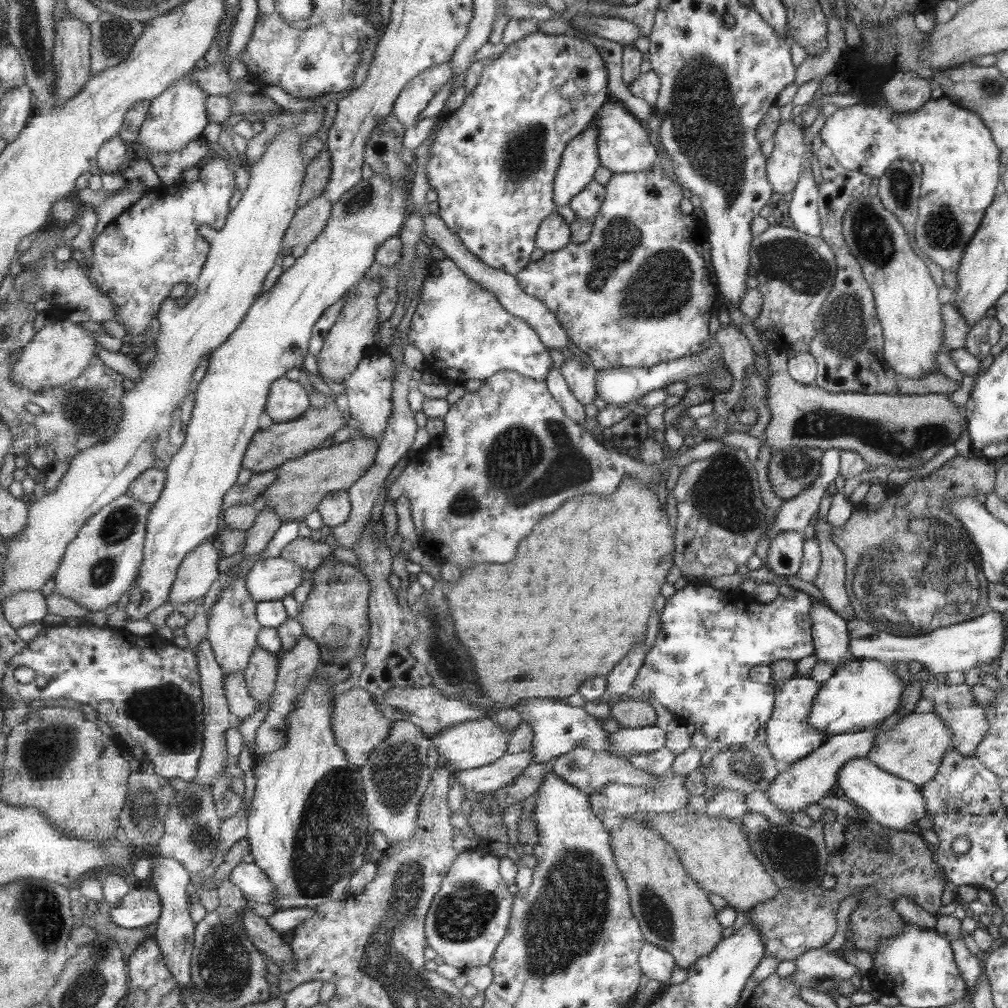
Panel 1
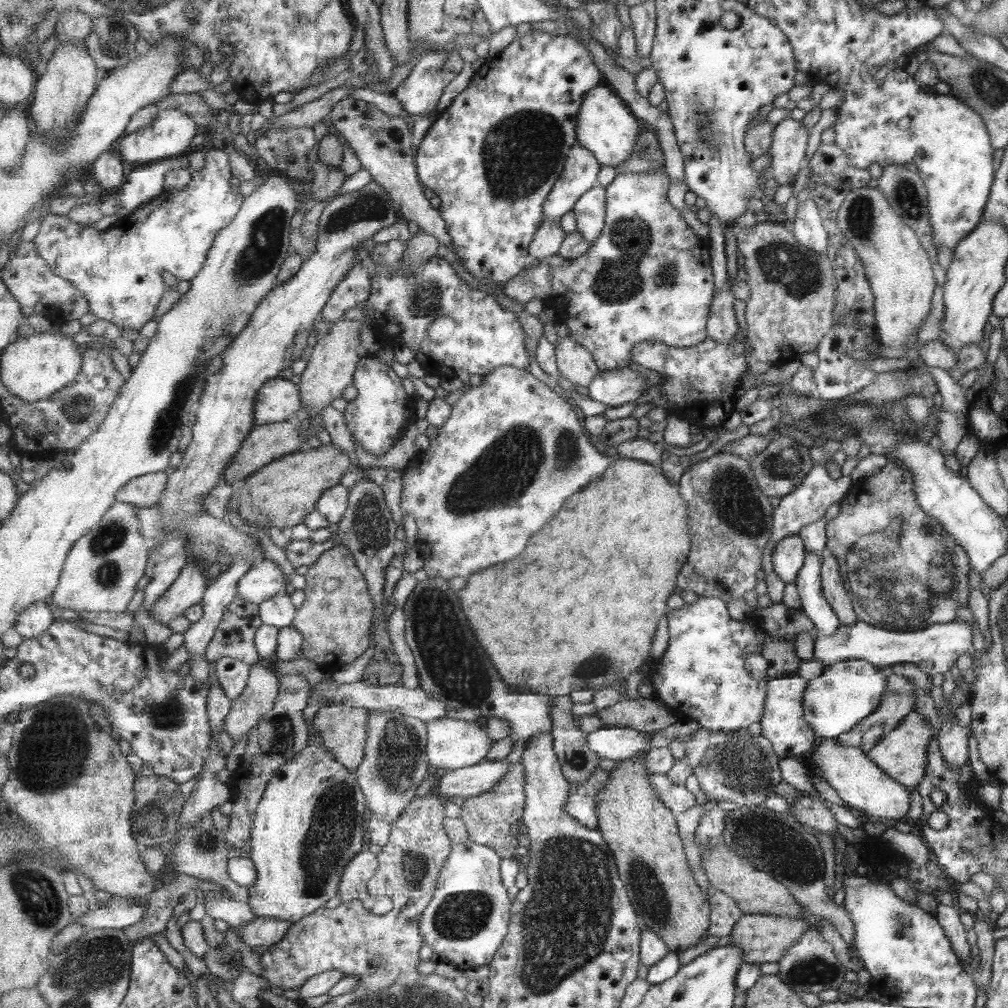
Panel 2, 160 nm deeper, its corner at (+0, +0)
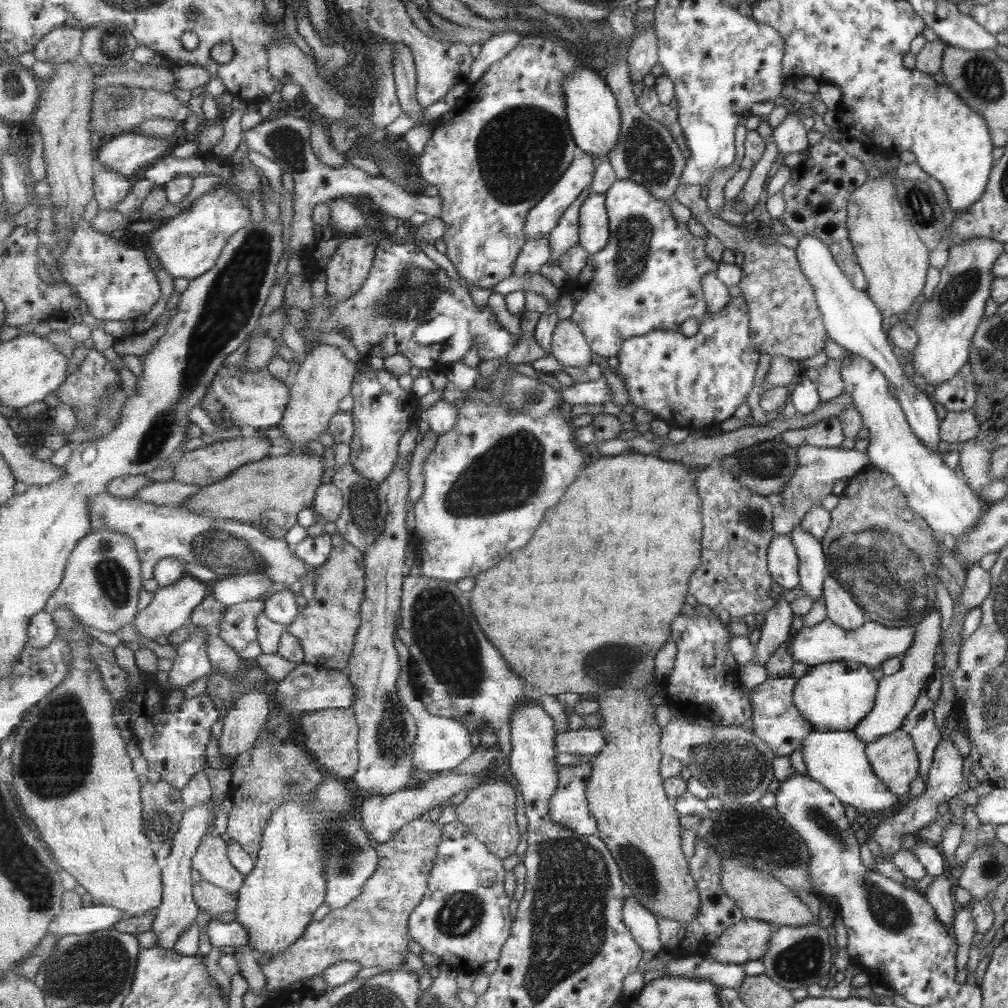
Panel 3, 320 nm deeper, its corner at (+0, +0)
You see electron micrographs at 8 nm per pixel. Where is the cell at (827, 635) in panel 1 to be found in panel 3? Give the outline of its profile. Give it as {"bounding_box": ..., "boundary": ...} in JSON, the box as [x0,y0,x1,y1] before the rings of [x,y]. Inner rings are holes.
{"bounding_box":[788,526,825,602],"boundary":[[[795,526],[788,535],[792,538],[799,557],[800,588],[812,602],[822,598],[822,582],[825,572],[825,555],[820,540],[809,536],[803,528]]]}

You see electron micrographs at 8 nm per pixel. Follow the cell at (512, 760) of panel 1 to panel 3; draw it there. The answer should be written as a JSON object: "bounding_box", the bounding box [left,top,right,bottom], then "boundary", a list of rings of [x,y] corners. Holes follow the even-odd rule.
{"bounding_box":[359,771,475,844],"boundary":[[[447,771],[437,778],[431,778],[423,785],[403,789],[393,795],[360,796],[359,820],[379,844],[388,843],[404,826],[409,825],[410,821],[419,819],[421,814],[439,807],[439,804],[443,804],[445,800],[452,799],[460,790],[473,790],[471,786],[475,784],[475,780],[472,774],[455,774]]]}

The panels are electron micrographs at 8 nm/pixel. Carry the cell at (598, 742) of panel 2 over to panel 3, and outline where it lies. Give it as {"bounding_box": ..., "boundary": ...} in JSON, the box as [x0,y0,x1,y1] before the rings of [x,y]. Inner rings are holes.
{"bounding_box":[556,728,609,756],"boundary":[[[581,728],[575,731],[558,732],[556,734],[557,751],[559,753],[593,756],[599,754],[609,744],[605,737],[600,728]]]}

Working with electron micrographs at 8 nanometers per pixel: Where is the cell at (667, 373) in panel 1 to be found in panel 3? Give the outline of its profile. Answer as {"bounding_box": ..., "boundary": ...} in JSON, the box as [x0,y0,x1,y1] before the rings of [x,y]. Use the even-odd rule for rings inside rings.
{"bounding_box":[562,375,611,410],"boundary":[[[601,375],[599,379],[562,387],[562,406],[566,410],[574,404],[604,404],[611,400],[611,388]]]}

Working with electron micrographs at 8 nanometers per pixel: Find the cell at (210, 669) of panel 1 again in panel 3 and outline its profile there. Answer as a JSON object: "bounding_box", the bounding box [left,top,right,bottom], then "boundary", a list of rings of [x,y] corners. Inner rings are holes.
{"bounding_box":[152,803,210,949],"boundary":[[[210,803],[188,808],[183,816],[180,829],[173,838],[167,863],[162,868],[164,903],[157,909],[156,919],[152,926],[158,947],[174,949],[181,935],[196,923],[195,920],[197,920],[199,912],[202,911],[194,899],[195,882],[191,878],[191,870],[194,869],[193,857],[197,854],[210,823],[210,808]]]}

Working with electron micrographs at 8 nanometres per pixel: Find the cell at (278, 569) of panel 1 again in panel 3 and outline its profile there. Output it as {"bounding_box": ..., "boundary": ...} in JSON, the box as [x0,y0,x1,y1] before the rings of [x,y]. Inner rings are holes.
{"bounding_box":[210,572,274,608],"boundary":[[[262,572],[257,574],[237,575],[223,579],[215,579],[210,583],[210,593],[219,603],[228,608],[243,602],[251,602],[261,598],[274,580]]]}

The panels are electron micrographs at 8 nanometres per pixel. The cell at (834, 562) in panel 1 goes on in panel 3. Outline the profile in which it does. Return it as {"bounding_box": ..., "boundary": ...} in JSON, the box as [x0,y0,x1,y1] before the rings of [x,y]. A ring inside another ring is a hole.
{"bounding_box":[822,574,864,630],"boundary":[[[826,574],[822,582],[826,619],[843,629],[857,630],[864,622],[863,612],[852,596]]]}

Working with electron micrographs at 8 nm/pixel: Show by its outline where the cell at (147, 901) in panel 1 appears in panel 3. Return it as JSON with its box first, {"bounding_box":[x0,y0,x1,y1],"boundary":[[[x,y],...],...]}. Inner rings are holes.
{"bounding_box":[49,906,125,938],"boundary":[[[113,906],[80,907],[61,912],[50,924],[49,933],[59,938],[67,935],[91,935],[97,931],[111,929],[112,926],[125,918],[122,910]]]}

